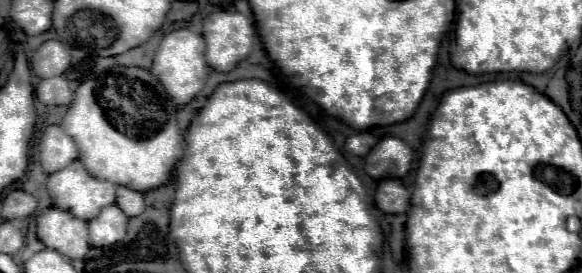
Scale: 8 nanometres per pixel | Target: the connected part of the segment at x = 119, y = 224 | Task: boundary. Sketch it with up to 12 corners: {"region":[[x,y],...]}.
{"region":[[113,203],[89,221],[89,245],[123,239],[129,217]]}

